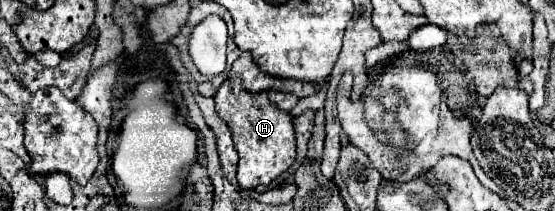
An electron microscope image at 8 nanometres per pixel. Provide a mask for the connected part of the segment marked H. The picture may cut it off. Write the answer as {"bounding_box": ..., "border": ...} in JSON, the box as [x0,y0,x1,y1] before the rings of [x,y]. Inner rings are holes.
{"bounding_box":[214,76,296,188],"border":[[[238,76],[224,80],[214,96],[218,116],[228,124],[232,132],[232,140],[236,152],[240,156],[238,162],[238,184],[242,188],[256,188],[258,184],[270,184],[278,178],[284,170],[288,170],[296,160],[296,140],[294,140],[294,126],[292,116],[276,108],[270,102],[266,90],[258,94],[250,94],[242,88]]]}

